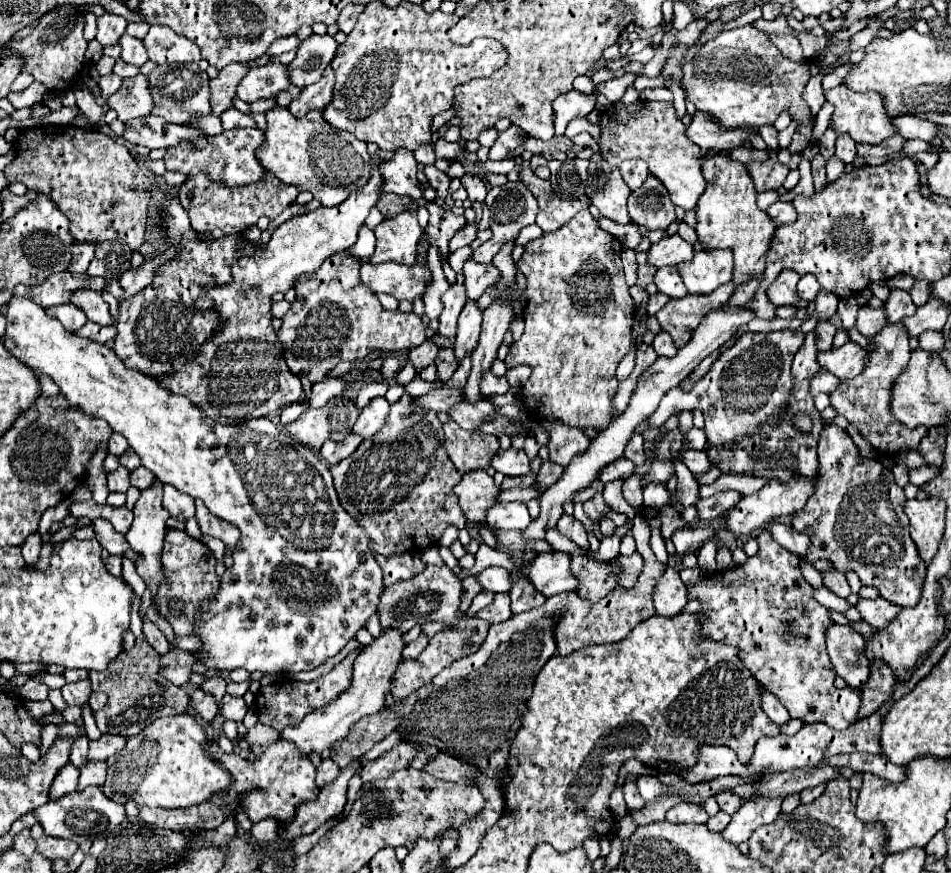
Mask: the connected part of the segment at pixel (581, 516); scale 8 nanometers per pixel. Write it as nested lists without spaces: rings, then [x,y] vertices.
[[[575,503],[574,504],[574,511],[573,511],[573,516],[579,520],[585,527],[586,531],[588,533],[593,534],[593,521],[591,521],[586,514],[584,513],[583,503]]]

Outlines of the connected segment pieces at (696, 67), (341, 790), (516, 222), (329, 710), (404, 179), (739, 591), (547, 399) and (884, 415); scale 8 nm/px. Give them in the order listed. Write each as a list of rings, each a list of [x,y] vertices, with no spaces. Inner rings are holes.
[[[744,25],[740,29],[724,31],[718,37],[706,41],[702,49],[682,65],[684,77],[684,91],[686,99],[690,99],[696,107],[696,111],[702,111],[710,115],[714,121],[722,123],[724,127],[744,127],[744,125],[774,125],[776,117],[788,109],[792,119],[798,123],[812,123],[812,113],[808,103],[802,99],[802,91],[810,79],[808,73],[808,61],[804,65],[798,65],[784,57],[766,37],[766,33],[754,29],[752,25]]]
[[[356,759],[350,763],[346,769],[340,771],[338,779],[334,779],[330,785],[324,785],[320,789],[318,801],[306,801],[298,807],[294,823],[286,825],[286,829],[280,827],[280,837],[284,839],[296,839],[306,833],[314,833],[322,823],[328,819],[336,817],[342,813],[346,805],[346,791],[348,791],[348,781],[360,773],[362,763]]]
[[[520,181],[516,183],[506,183],[502,187],[490,187],[488,195],[486,195],[486,207],[490,209],[490,229],[492,229],[492,239],[482,243],[474,253],[472,253],[472,259],[486,265],[494,259],[494,255],[500,251],[500,247],[518,237],[520,229],[526,227],[526,225],[532,225],[534,219],[536,219],[536,213],[538,213],[538,203],[536,203],[536,197],[528,191],[528,187]]]
[[[396,629],[384,631],[378,639],[374,639],[370,645],[366,645],[360,651],[360,655],[356,657],[350,689],[346,689],[346,693],[340,693],[334,701],[330,701],[330,705],[306,715],[298,727],[282,729],[282,739],[294,741],[302,753],[310,753],[310,751],[322,753],[324,749],[332,747],[338,739],[346,737],[348,729],[354,721],[358,721],[366,715],[374,715],[386,705],[386,695],[390,693],[390,679],[400,663],[402,649],[404,649],[402,633]]]
[[[396,149],[394,157],[380,165],[382,191],[408,195],[412,199],[422,197],[422,189],[416,187],[416,159],[408,149]]]
[[[762,529],[756,537],[758,553],[750,557],[744,565],[730,567],[726,571],[716,571],[710,577],[704,577],[698,583],[688,583],[688,599],[698,599],[702,603],[702,629],[700,635],[706,639],[714,639],[720,643],[728,643],[738,647],[738,657],[744,667],[752,673],[752,677],[764,685],[770,693],[774,693],[780,703],[788,709],[792,719],[800,719],[802,725],[808,723],[826,723],[832,729],[846,729],[856,723],[856,715],[860,709],[860,691],[844,687],[834,687],[834,667],[826,653],[826,635],[824,631],[832,625],[830,609],[822,607],[814,595],[812,587],[800,573],[798,557],[790,555],[782,549],[770,535],[768,529]]]
[[[588,209],[578,211],[558,231],[544,233],[540,239],[526,245],[522,259],[516,263],[526,277],[526,331],[520,341],[510,345],[510,353],[504,361],[506,367],[518,367],[524,363],[532,369],[532,375],[522,387],[526,411],[536,413],[542,419],[562,421],[570,427],[604,429],[610,425],[612,399],[620,385],[616,379],[616,367],[630,351],[630,329],[634,321],[634,301],[624,281],[620,253],[620,241],[602,231]]]
[[[902,323],[886,325],[876,333],[872,339],[872,349],[868,351],[868,363],[866,369],[850,381],[842,381],[834,393],[830,393],[830,405],[836,409],[838,415],[844,415],[848,423],[856,425],[858,431],[864,435],[868,443],[872,443],[874,449],[880,449],[882,453],[898,453],[898,451],[918,451],[918,445],[922,437],[926,437],[928,429],[906,429],[902,423],[894,419],[890,413],[890,391],[896,377],[906,369],[910,359],[910,347],[906,329]]]

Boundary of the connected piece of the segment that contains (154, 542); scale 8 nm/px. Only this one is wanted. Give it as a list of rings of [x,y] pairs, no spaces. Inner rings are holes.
[[[156,479],[154,485],[150,485],[150,489],[144,489],[140,493],[140,499],[134,507],[134,523],[130,527],[130,531],[126,533],[126,539],[130,543],[130,547],[138,553],[142,553],[142,559],[136,561],[136,569],[138,575],[146,581],[148,589],[152,589],[152,593],[156,593],[160,581],[164,581],[164,573],[162,573],[162,563],[160,563],[160,553],[164,547],[164,535],[166,535],[166,519],[170,517],[170,513],[166,513],[166,509],[162,507],[162,483]]]

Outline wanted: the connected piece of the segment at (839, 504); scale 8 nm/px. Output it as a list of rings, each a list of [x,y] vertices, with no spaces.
[[[828,425],[822,429],[818,459],[820,469],[816,491],[806,507],[792,517],[792,527],[810,537],[810,553],[806,553],[806,561],[814,563],[818,559],[826,559],[842,573],[854,571],[860,577],[862,585],[876,587],[880,597],[898,607],[918,605],[926,579],[926,563],[918,557],[918,549],[908,533],[908,517],[904,513],[906,497],[904,491],[896,485],[892,471],[876,459],[860,459],[858,447],[854,445],[852,437],[836,425]]]

